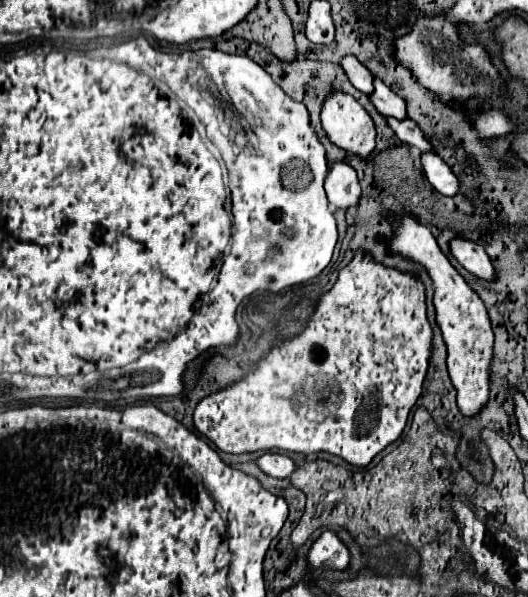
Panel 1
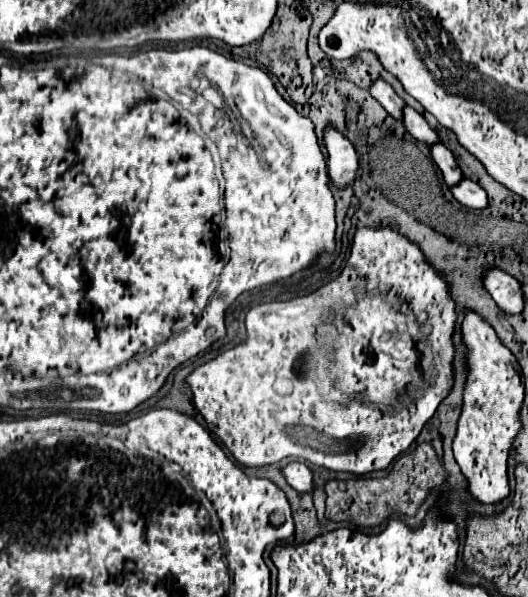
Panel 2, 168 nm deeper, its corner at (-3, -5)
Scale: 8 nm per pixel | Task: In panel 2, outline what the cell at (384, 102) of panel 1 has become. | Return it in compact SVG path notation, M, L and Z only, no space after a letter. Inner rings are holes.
M406 107L404 109L404 127L406 127L406 131L408 133L412 133L418 141L422 141L424 145L428 145L428 147L432 147L432 145L436 145L436 143L442 143L440 141L440 137L438 137L438 133L428 125L428 121L418 113L418 111L414 111L412 107Z

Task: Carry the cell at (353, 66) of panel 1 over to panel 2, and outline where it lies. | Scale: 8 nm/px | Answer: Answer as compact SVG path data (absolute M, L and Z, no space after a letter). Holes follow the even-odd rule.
M378 79L372 87L370 87L370 95L394 117L394 119L398 119L398 121L402 121L402 111L404 111L404 107L406 107L406 103L404 103L404 99L400 99L398 95L396 95L396 91L386 83L386 81L382 81L382 79Z

